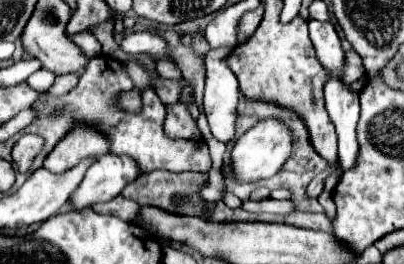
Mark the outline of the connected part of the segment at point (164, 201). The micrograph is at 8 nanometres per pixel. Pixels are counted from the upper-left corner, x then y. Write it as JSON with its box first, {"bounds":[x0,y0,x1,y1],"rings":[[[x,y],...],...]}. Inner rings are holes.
{"bounds":[122,170,208,216],"rings":[[[154,170],[150,174],[142,174],[138,176],[138,180],[130,182],[124,190],[122,196],[138,202],[140,206],[156,206],[162,208],[170,214],[184,214],[184,216],[206,216],[208,208],[204,198],[200,196],[200,190],[204,188],[206,182],[196,182],[196,174],[194,172],[182,172],[182,174],[174,174],[168,170]]]}

